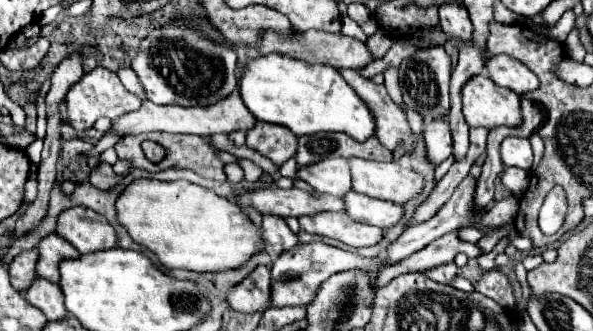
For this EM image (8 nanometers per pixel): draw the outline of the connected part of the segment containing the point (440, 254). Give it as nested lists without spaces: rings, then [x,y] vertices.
[[[458,227],[456,231],[452,233],[446,233],[442,235],[440,239],[432,241],[430,245],[426,245],[424,249],[420,249],[418,253],[410,255],[408,259],[392,265],[390,269],[386,269],[384,273],[380,273],[374,281],[376,289],[384,287],[390,279],[398,277],[400,273],[416,273],[416,271],[426,271],[430,267],[438,267],[442,263],[448,263],[448,261],[454,261],[454,257],[458,253],[466,253],[468,257],[480,257],[482,255],[482,249],[476,245],[476,243],[468,243],[468,241],[460,241],[458,237],[458,231],[462,227]]]

